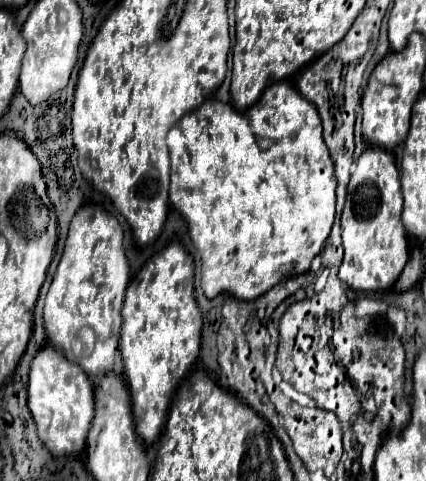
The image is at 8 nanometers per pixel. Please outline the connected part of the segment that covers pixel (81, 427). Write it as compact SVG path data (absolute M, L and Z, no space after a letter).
M43 347L31 363L29 373L29 411L37 425L37 435L53 457L77 455L87 445L87 433L95 417L95 391L93 383L79 369L79 365L67 361L55 347Z

